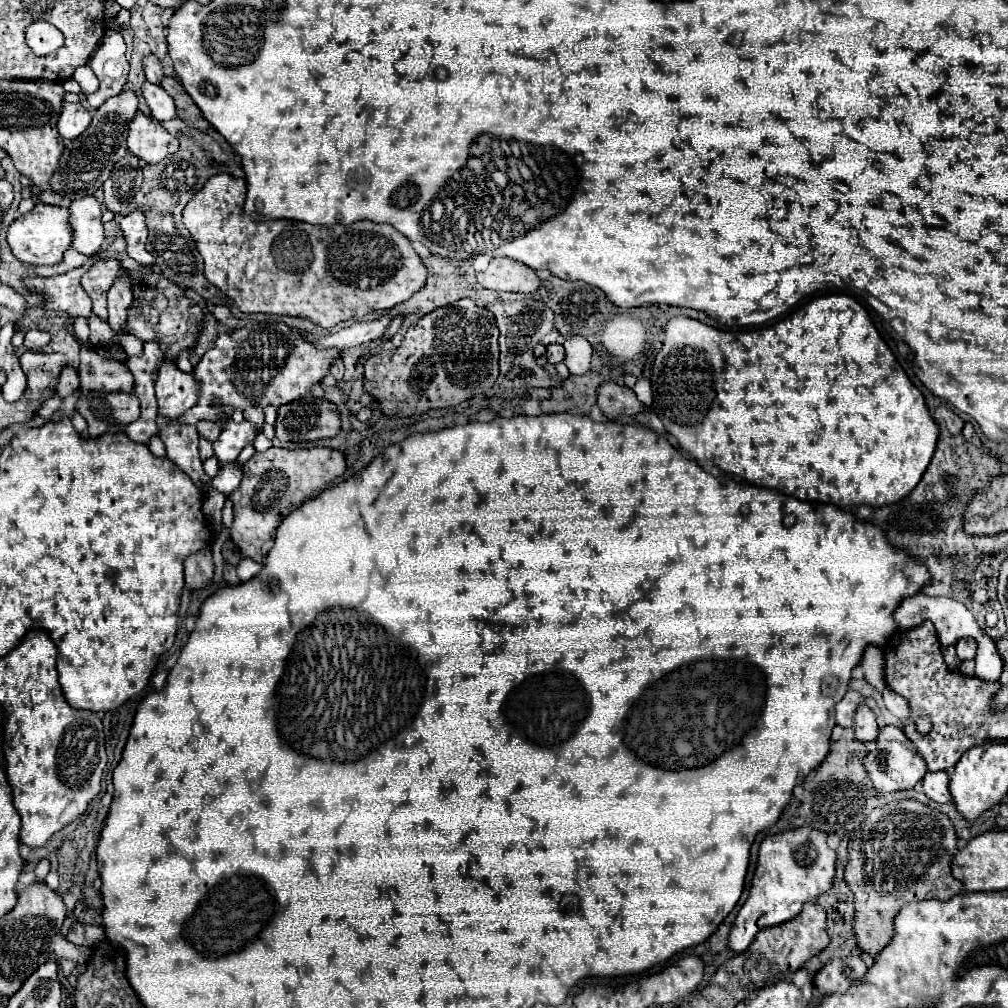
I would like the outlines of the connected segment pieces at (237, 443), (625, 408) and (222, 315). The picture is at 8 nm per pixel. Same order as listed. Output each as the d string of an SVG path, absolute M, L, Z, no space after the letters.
M223 418L221 432L223 434L213 442L213 450L215 450L215 456L219 458L219 462L235 460L239 456L239 452L247 444L253 444L255 436L259 434L255 424L251 424L247 420L237 424L237 422L233 422L233 418Z
M605 382L597 390L597 406L609 420L617 420L619 416L635 416L645 412L647 408L637 400L635 392L627 386Z
M215 305L213 314L217 321L228 325L232 329L239 327L238 324L235 324L235 320L233 320L233 316L231 316L227 306Z

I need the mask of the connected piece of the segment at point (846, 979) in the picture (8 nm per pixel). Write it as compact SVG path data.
M859 956L833 958L815 974L813 982L821 994L843 994L853 982L863 978L865 972L867 966Z

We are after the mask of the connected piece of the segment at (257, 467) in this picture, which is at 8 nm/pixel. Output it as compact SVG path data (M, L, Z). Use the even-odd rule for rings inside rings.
M269 448L267 452L257 452L249 462L243 464L243 480L239 488L231 494L233 500L233 524L231 538L239 552L251 560L263 564L265 550L273 540L275 528L281 520L309 500L315 492L327 488L335 478L343 476L347 470L345 454L333 448Z

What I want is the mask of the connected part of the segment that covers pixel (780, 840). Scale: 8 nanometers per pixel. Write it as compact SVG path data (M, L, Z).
M801 826L767 836L761 842L759 862L755 876L751 880L749 898L741 906L729 934L729 946L735 952L747 950L757 930L767 926L777 926L795 918L805 902L811 902L819 894L833 888L835 884L833 880L837 872L837 852L827 846L827 836L829 834L823 834L821 830L811 830Z

